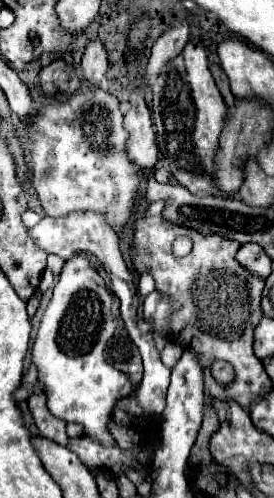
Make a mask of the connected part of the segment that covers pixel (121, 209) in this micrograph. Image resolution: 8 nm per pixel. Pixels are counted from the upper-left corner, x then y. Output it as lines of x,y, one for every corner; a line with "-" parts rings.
85,88
71,96
51,98
27,126
27,142
31,150
33,186
47,216
67,216
75,210
97,210
109,216
117,232
123,230
139,186
139,170
129,162
125,152
127,130
123,128
123,114
113,94
101,88

